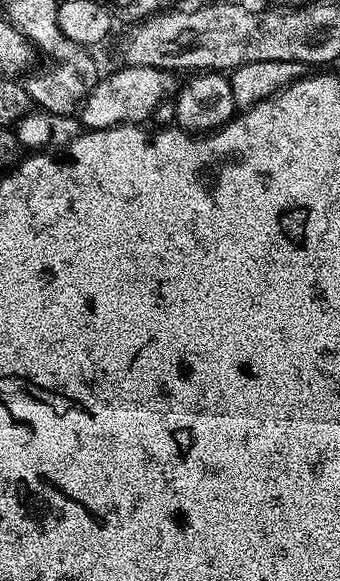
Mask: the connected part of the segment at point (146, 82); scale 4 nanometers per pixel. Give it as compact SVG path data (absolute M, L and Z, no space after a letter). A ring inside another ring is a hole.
M120 66L117 72L101 75L96 85L88 91L88 96L78 109L78 117L85 129L113 128L119 124L143 125L147 116L151 117L160 104L165 103L166 98L171 97L177 91L178 80L171 72L162 68L150 68L148 66Z

